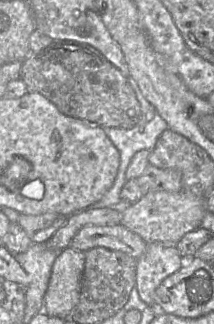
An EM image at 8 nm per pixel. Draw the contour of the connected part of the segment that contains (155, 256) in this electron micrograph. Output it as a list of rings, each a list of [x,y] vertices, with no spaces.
[[[152,242],[146,245],[144,254],[137,259],[136,287],[141,300],[154,306],[156,289],[168,276],[177,272],[185,263],[177,245]]]

